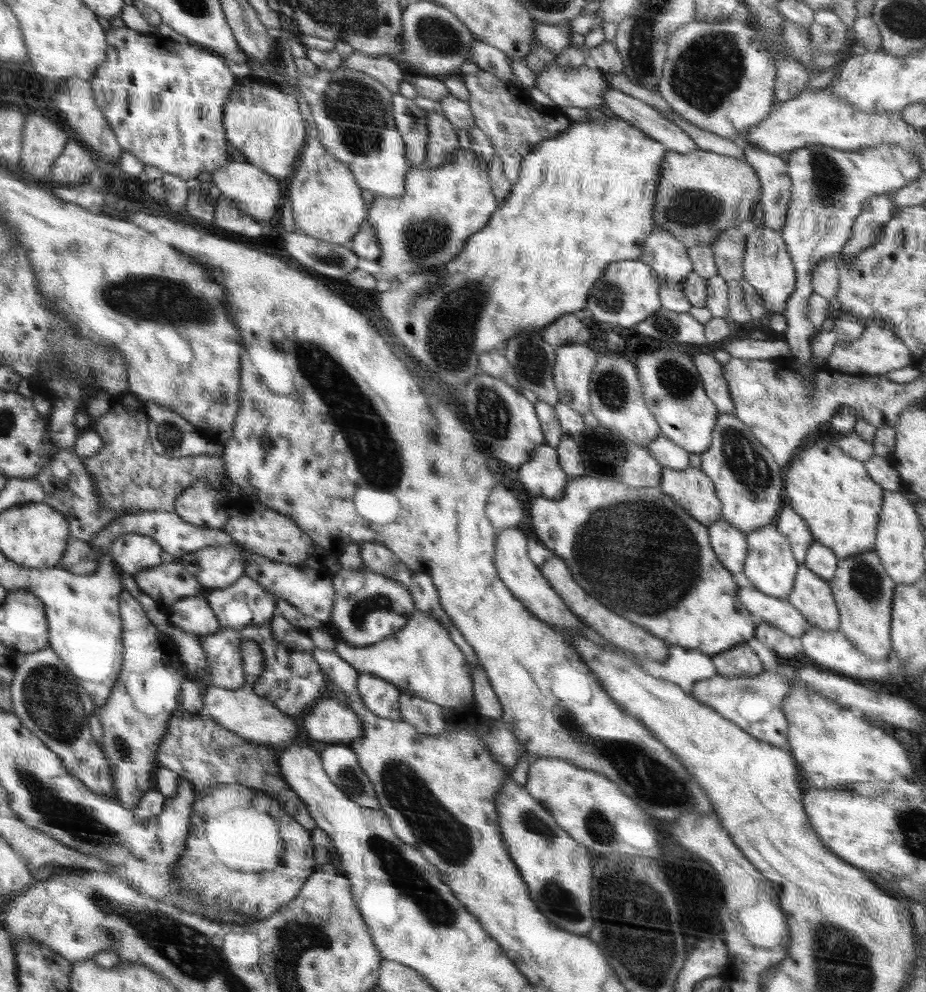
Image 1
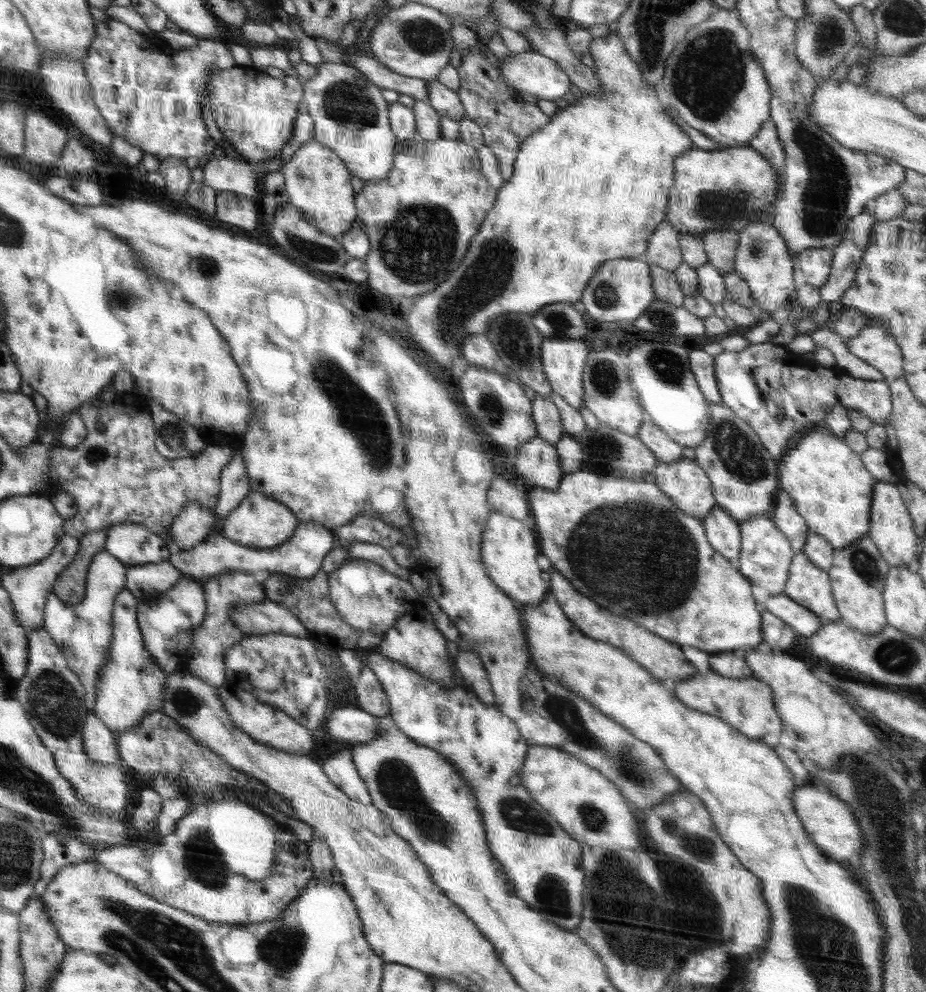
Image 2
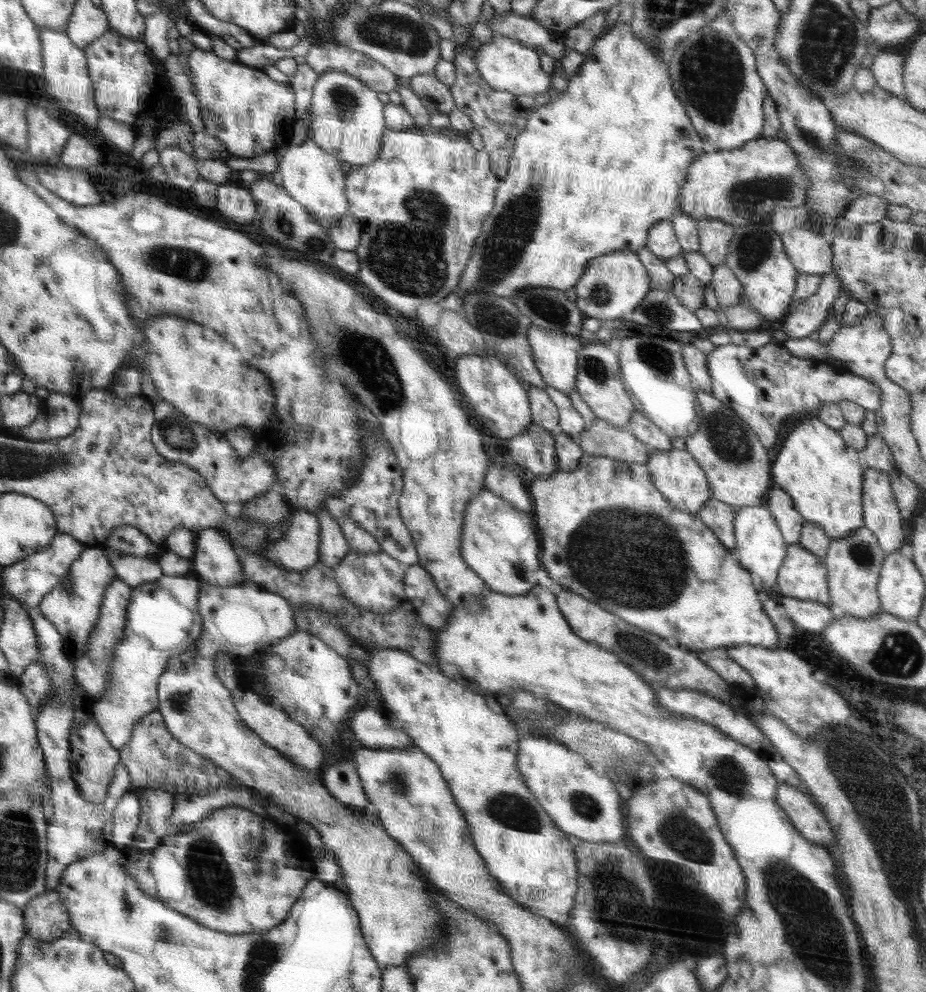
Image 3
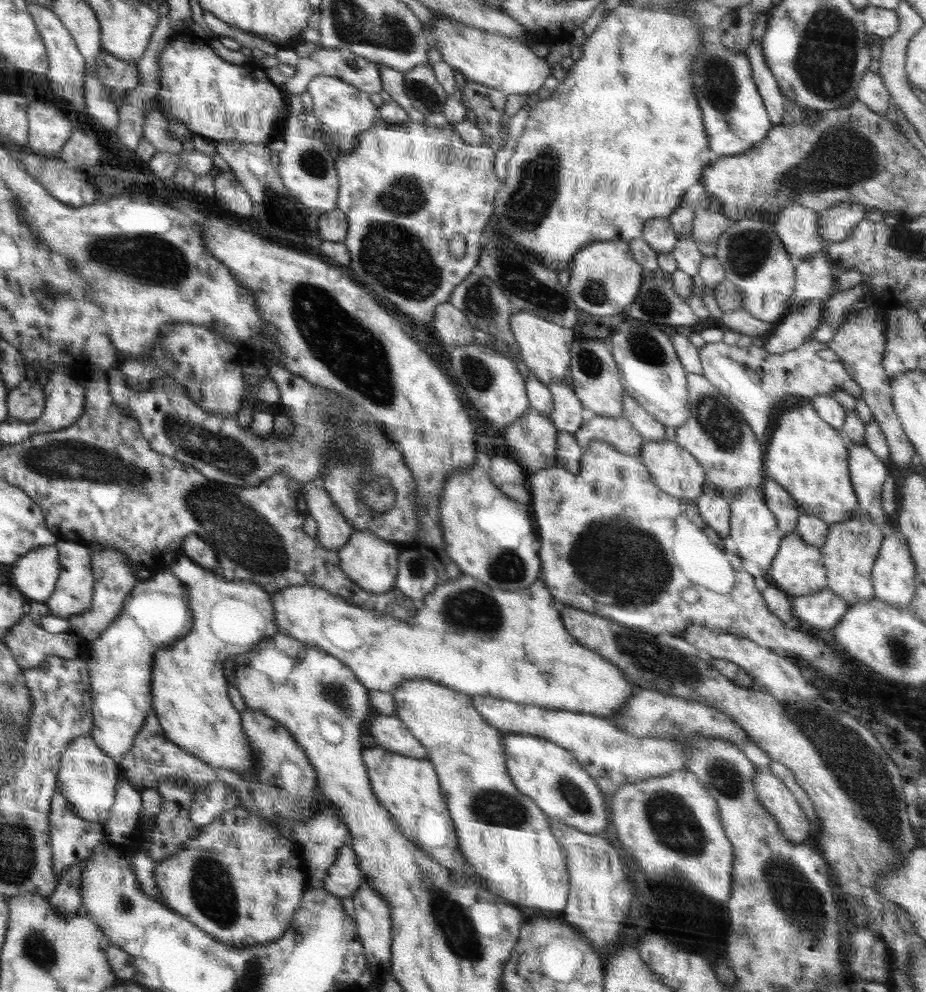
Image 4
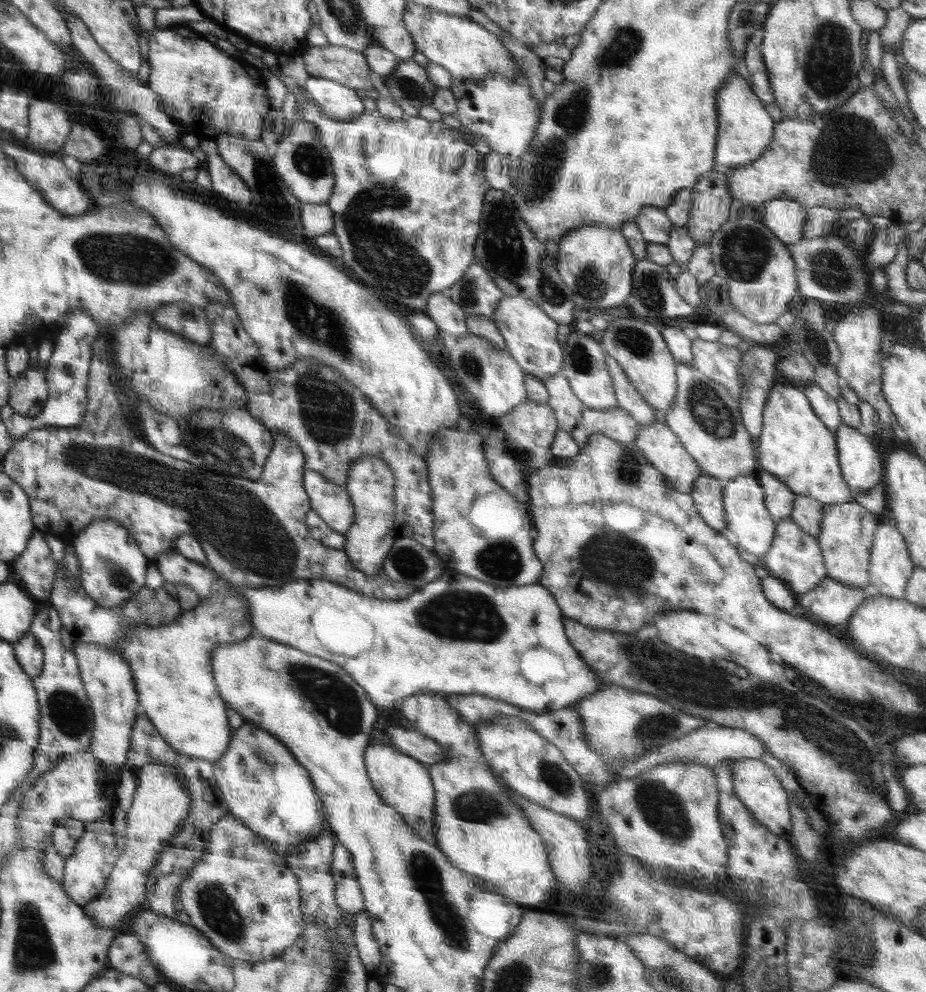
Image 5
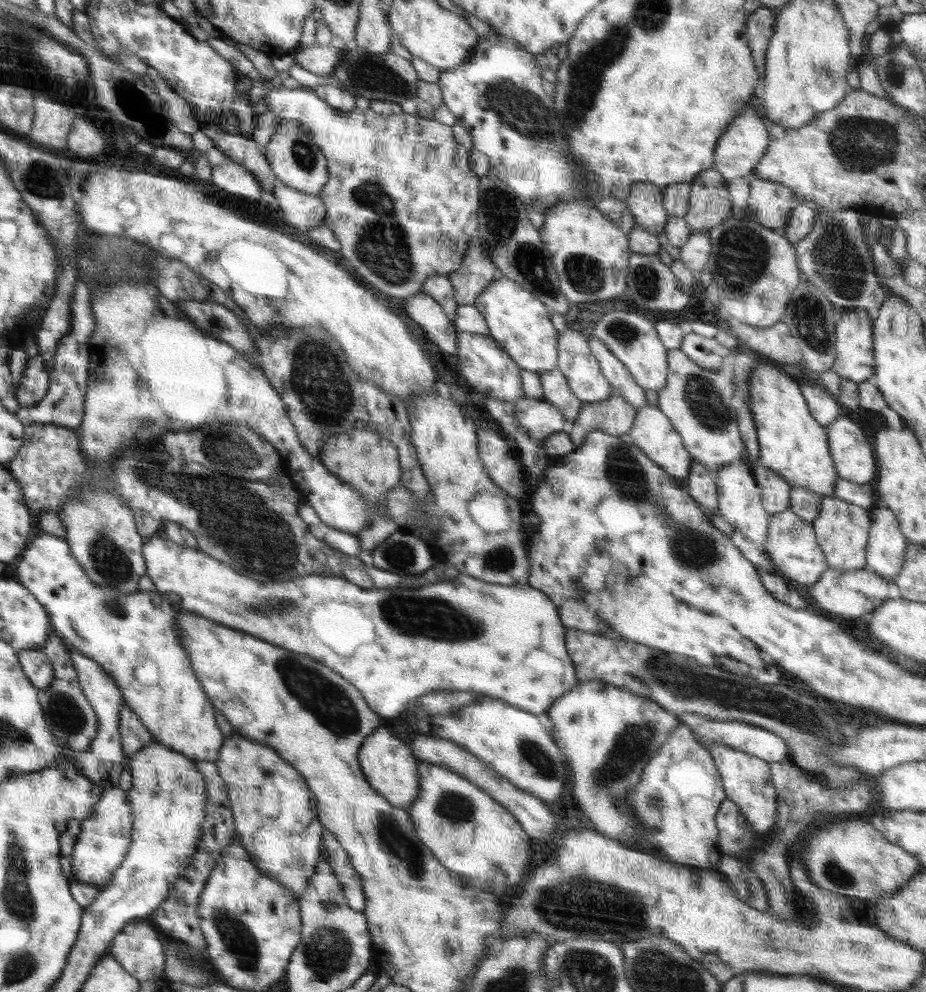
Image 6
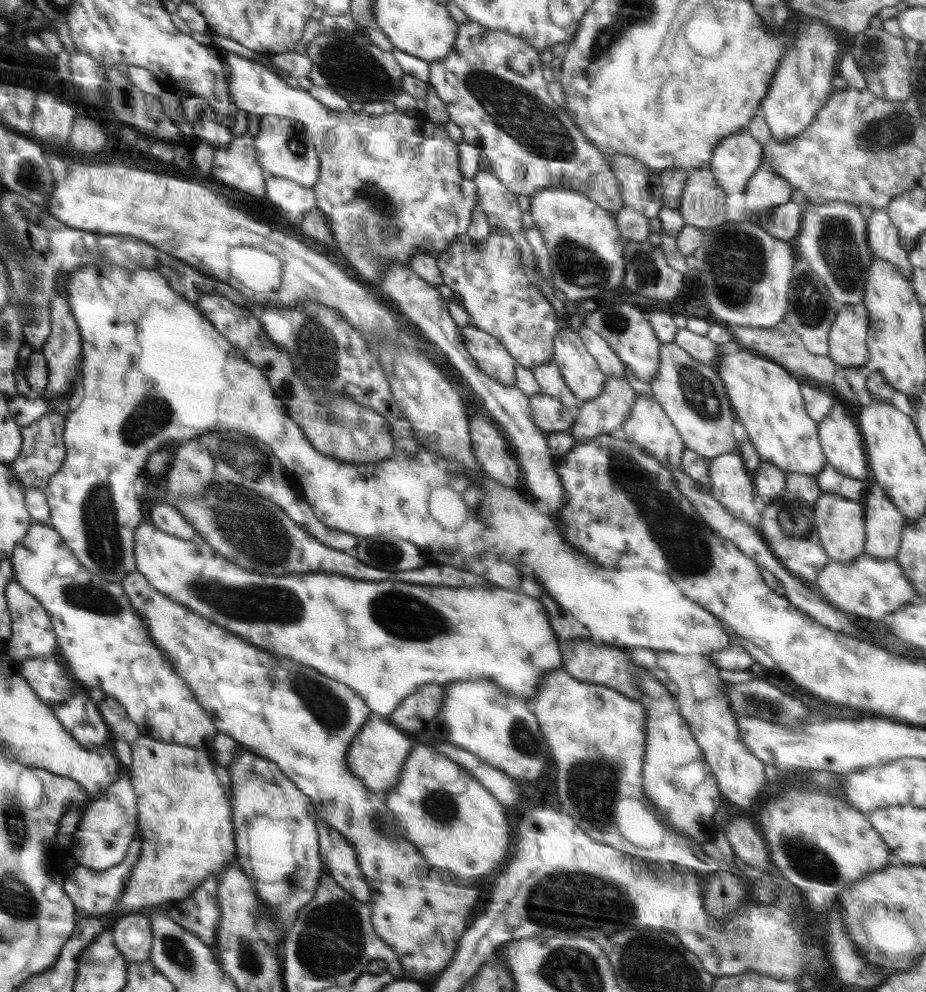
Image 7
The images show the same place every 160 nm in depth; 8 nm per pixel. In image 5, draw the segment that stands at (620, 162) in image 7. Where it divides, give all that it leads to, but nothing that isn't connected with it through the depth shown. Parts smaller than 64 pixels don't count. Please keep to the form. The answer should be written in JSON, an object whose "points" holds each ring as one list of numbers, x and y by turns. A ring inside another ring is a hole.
{"points":[[646,206,637,214,635,223,647,242,666,244,670,231,674,228,673,222,667,217,664,209]]}

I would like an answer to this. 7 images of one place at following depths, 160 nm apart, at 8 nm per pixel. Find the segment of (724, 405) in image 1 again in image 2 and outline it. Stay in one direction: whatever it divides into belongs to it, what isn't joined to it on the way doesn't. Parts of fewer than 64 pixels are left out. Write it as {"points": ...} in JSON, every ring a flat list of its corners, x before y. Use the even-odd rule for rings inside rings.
{"points":[[702,349,689,352,690,370,702,394,715,403,722,403,717,380,715,379,714,356]]}

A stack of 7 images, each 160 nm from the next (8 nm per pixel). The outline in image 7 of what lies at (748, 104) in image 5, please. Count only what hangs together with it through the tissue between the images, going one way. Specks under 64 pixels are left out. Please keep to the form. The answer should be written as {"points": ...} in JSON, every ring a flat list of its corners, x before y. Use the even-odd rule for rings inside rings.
{"points":[[748,130,723,138,713,150,710,170,724,192,744,192,750,177,762,166,763,149]]}

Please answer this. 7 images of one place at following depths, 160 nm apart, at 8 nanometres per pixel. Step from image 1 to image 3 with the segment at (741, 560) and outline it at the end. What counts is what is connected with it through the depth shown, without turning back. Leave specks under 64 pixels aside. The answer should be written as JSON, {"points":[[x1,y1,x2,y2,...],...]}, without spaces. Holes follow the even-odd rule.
{"points":[[711,496,697,512,700,520,718,537,720,544,730,551,736,548,733,520,737,509]]}

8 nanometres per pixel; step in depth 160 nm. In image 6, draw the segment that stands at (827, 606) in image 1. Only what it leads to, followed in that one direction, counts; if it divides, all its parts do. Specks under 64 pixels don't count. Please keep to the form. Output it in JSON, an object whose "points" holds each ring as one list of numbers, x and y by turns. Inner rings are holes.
{"points":[[790,508,771,515,764,549,772,565,778,570,778,574,800,585,808,587,814,585,829,568,818,544,813,525,800,518]]}

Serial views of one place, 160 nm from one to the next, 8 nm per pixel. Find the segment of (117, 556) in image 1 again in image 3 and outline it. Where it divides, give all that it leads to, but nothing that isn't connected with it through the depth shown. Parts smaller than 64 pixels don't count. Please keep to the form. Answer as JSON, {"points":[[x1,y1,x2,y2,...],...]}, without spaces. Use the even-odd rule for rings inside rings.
{"points":[[124,525,114,529,109,535,108,542,104,544,103,550,116,550,124,556,138,558,159,558,163,552,154,545,153,539,136,526]]}

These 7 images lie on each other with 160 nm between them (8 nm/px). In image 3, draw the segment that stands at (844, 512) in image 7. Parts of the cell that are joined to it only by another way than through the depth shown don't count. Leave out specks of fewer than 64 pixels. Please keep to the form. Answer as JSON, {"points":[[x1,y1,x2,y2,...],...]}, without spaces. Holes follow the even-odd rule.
{"points":[[861,526,845,537,831,539,822,561,827,568,827,583,831,604,838,614,870,618,881,611,877,582,886,554,880,549,877,538,870,529]]}

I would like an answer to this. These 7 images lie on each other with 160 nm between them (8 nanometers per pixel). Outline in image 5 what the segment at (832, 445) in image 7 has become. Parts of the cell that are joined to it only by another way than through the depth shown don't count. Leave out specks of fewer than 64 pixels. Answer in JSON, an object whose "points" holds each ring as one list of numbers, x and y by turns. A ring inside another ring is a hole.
{"points":[[842,424,835,433,842,477,856,496,883,481,885,470,872,438]]}

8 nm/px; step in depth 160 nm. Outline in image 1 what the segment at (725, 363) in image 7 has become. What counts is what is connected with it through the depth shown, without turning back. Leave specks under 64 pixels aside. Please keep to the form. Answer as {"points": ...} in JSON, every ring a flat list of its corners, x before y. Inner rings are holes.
{"points":[[828,440,807,444,784,471,783,488,789,497,790,506,807,522,814,540,830,548,839,560,876,550,875,538,884,491,870,480,866,471,862,461,844,454,835,443,830,443]]}

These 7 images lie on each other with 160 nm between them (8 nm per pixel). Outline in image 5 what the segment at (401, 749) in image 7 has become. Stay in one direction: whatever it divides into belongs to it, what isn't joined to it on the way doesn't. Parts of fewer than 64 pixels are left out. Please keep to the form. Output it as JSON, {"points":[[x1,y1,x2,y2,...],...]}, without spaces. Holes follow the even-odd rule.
{"points":[[372,740,368,748,365,750,365,767,367,768,368,776,373,782,373,787,376,792,383,798,383,801,388,805,397,810,403,819,416,830,426,842,436,844,437,834,435,828,435,796,432,779,427,769,427,766,421,763,419,760,408,756,407,754,401,753,396,750,392,744,386,744,384,742,376,742]]}

